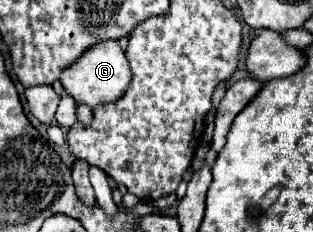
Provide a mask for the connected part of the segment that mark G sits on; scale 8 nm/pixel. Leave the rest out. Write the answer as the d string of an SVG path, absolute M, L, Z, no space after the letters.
M103 41L91 45L79 59L75 59L69 67L65 67L59 81L77 103L85 103L91 109L95 109L97 105L111 103L123 97L123 89L127 89L131 81L131 67L117 41Z

